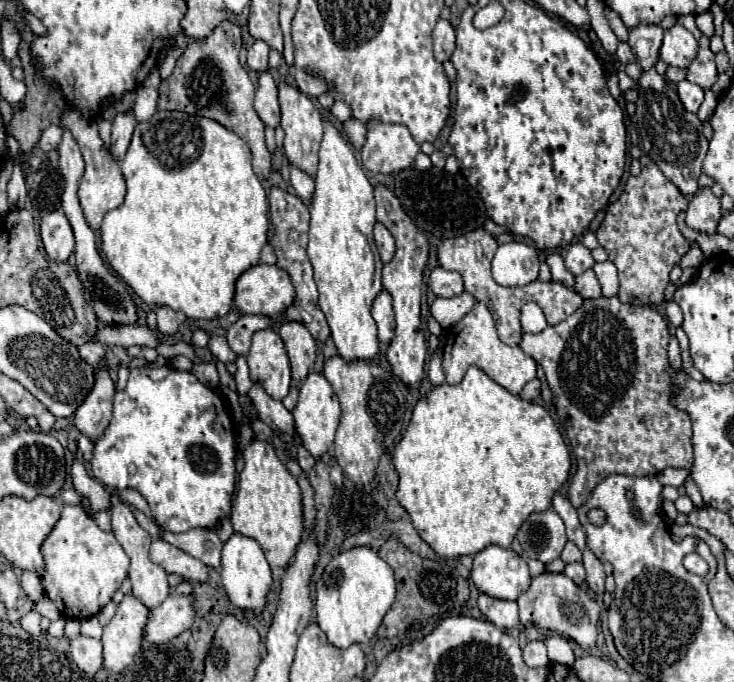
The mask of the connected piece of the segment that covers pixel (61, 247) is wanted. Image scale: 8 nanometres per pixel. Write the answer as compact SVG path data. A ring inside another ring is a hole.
M52 211L42 217L40 235L44 249L54 261L68 261L74 251L74 233L62 211Z

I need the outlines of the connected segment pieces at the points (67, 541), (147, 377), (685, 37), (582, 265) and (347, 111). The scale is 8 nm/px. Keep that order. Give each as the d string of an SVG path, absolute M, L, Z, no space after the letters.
M64 505L58 523L40 547L44 569L40 585L64 619L88 619L96 615L120 587L128 573L128 557L112 533L102 531L80 505Z
M136 367L130 371L126 387L116 391L112 421L104 435L94 443L90 459L92 475L108 489L140 491L156 521L172 533L184 533L194 527L216 529L230 515L230 503L236 487L234 419L224 417L224 413L228 413L228 407L222 397L218 397L208 385L200 383L190 371L176 371L170 367Z
M672 25L664 31L664 41L660 47L660 59L674 67L688 67L696 57L698 41L682 25Z
M572 243L564 253L564 263L572 275L580 275L594 265L594 259L590 255L590 249L586 249L582 243Z
M336 101L334 107L330 109L330 113L332 113L338 121L342 121L342 123L348 121L348 119L352 119L352 109L350 109L344 101Z

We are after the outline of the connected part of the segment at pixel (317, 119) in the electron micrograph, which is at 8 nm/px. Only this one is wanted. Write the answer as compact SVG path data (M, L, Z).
M280 81L278 83L278 99L280 99L280 109L282 109L282 129L286 133L284 139L284 153L288 161L308 175L316 175L316 165L318 165L318 147L322 141L322 117L320 111L314 107L312 99L304 95L298 87Z

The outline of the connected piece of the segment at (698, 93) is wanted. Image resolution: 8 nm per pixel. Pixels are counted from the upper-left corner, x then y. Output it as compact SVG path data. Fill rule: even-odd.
M680 81L676 85L678 89L678 95L680 95L680 101L684 103L684 109L688 109L690 113L698 113L702 101L704 101L704 89L698 87L696 83L690 83L690 81Z

